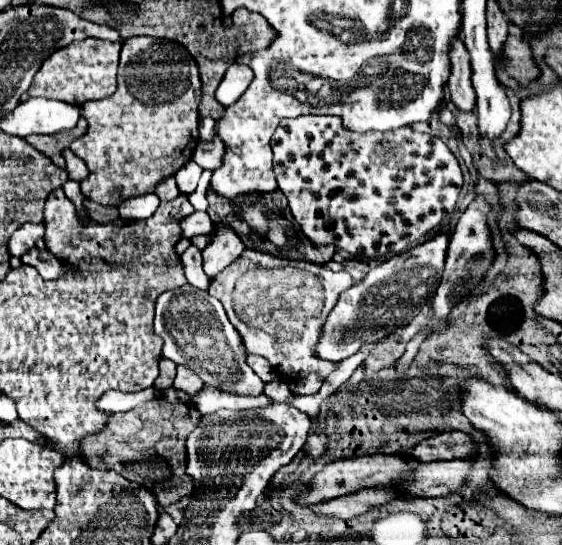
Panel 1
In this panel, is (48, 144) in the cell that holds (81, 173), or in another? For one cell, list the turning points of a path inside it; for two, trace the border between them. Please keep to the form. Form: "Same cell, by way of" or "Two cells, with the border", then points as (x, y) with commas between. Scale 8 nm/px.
Two cells, with the border (66, 170), (65, 158), (61, 155), (61, 153), (65, 149), (70, 147)

